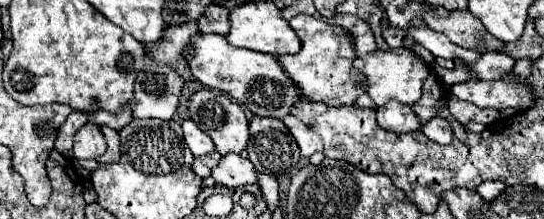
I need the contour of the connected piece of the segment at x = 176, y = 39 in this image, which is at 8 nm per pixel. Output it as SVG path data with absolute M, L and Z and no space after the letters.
M197 21L185 23L183 27L165 27L165 37L157 41L157 45L143 45L143 47L151 59L175 67L185 81L193 81L191 69L187 67L185 59L181 59L181 49L185 47L185 41L189 41L189 37L195 33Z

